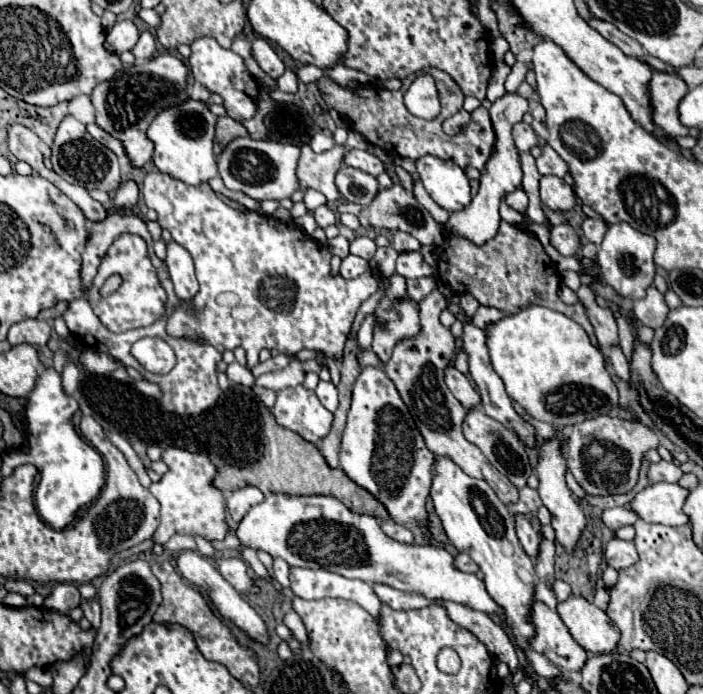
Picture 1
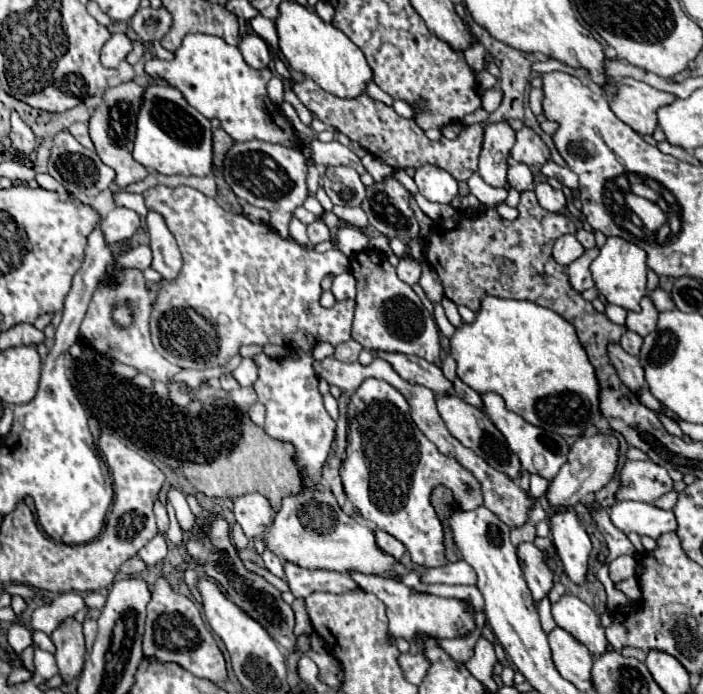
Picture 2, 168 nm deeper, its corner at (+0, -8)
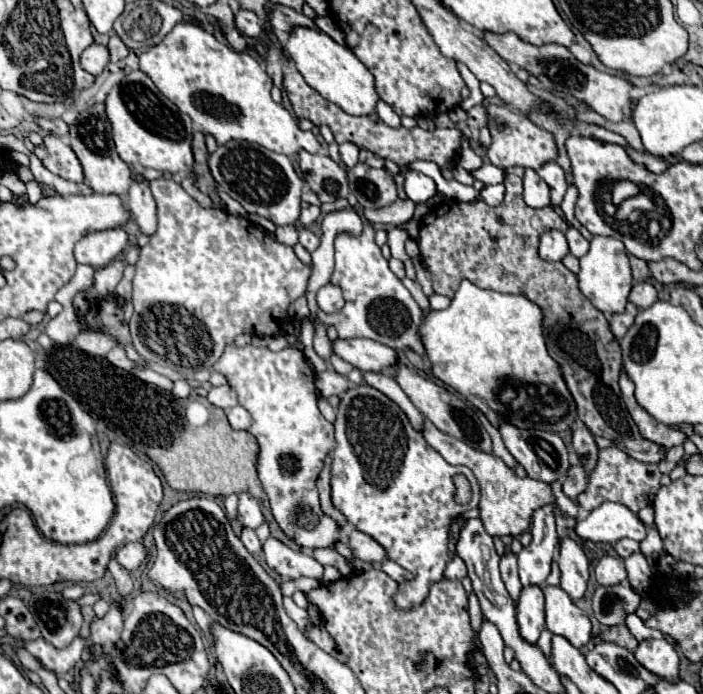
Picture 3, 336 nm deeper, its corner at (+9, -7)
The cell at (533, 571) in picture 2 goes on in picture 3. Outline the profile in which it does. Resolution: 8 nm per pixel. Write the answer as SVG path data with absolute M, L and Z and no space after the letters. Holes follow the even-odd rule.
M530 585L522 589L516 621L522 639L526 639L530 645L536 645L544 629L544 595L540 587Z

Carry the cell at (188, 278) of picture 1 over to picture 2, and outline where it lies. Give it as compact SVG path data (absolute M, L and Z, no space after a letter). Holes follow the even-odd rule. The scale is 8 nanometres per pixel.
M157 212L147 214L147 228L151 236L151 250L153 250L153 268L165 278L175 280L179 276L179 268L183 268L183 258L179 256L179 248L175 244L173 234L167 230L163 218Z

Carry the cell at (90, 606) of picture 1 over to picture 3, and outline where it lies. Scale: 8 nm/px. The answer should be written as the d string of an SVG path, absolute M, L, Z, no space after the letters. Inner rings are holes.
M42 637L28 643L28 651L52 673L66 675L76 667L76 663L82 659L82 651L86 647L86 639L76 637L68 647L56 649L50 643L46 643Z

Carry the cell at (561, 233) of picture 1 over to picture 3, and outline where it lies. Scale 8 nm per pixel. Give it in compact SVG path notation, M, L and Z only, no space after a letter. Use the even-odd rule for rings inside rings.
M546 231L540 235L540 257L544 261L562 261L568 255L568 243L562 231Z

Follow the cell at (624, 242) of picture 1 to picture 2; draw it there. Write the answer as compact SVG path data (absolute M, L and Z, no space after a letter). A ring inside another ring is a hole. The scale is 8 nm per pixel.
M611 236L599 250L599 256L591 262L591 274L597 290L607 298L609 304L617 304L625 310L639 312L639 302L647 294L647 252L623 238Z

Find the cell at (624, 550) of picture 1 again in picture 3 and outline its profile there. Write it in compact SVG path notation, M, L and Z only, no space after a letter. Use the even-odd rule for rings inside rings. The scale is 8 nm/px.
M602 557L594 569L596 581L600 585L618 585L622 581L626 581L626 569L624 569L624 561L620 557Z

